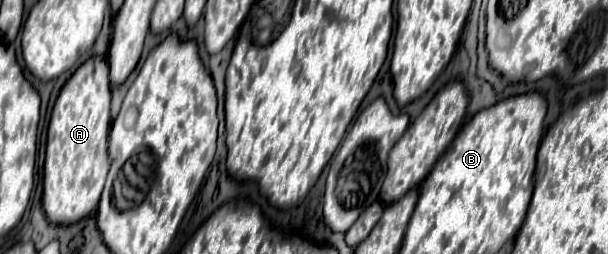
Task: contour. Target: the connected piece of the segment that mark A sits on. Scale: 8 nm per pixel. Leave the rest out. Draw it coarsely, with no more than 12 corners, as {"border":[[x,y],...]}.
{"border":[[105,58],[61,88],[47,128],[43,210],[89,216],[109,172]]}

